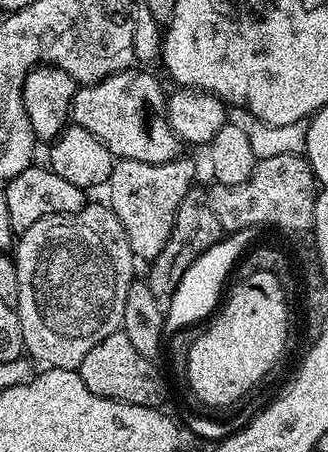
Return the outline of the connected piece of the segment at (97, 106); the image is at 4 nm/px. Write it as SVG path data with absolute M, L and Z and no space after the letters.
M130 67L121 73L112 73L110 77L104 77L102 81L85 83L78 88L73 97L71 121L74 125L82 125L100 138L112 151L114 158L126 161L142 161L143 163L167 163L176 161L183 153L183 142L175 135L175 131L169 125L167 112L167 89L164 89L155 78L141 67Z

